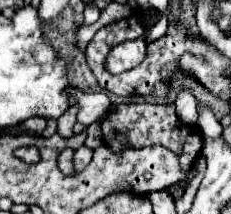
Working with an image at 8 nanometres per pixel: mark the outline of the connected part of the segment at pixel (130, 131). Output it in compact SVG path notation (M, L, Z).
M120 104L116 106L114 114L108 116L108 120L102 124L106 144L120 152L124 148L144 148L144 146L166 146L172 152L178 152L182 158L182 166L190 166L200 154L200 138L198 130L190 126L182 126L180 118L174 112L174 106L158 106L158 104Z

